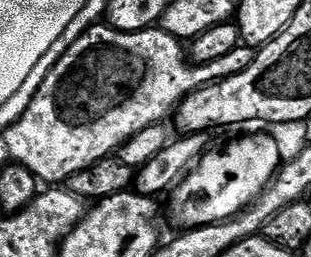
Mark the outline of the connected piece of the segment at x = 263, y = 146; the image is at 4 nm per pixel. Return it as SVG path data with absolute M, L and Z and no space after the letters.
M241 137L238 141L227 142L222 149L210 148L198 161L196 169L186 175L183 183L178 185L171 194L173 206L170 207L169 213L173 216L174 223L178 225L176 228L188 231L207 227L211 223L223 223L235 214L242 213L268 189L282 164L281 149L273 137Z

